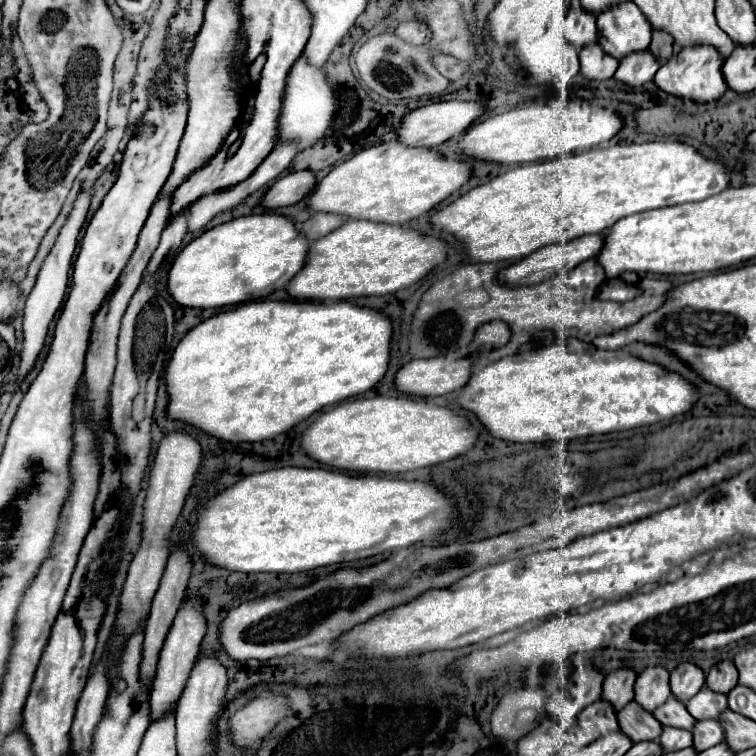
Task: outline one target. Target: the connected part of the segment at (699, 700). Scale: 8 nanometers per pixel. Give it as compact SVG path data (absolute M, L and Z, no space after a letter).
M704 686L702 692L698 692L694 698L690 698L686 702L686 708L696 720L718 718L726 710L726 696L716 694L716 692L708 692L708 688Z

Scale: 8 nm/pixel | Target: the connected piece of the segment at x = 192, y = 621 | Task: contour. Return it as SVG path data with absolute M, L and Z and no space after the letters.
M186 600L176 618L174 618L174 624L168 632L168 638L164 642L164 648L160 652L160 660L158 660L158 670L156 670L156 678L152 682L152 690L150 690L150 722L156 722L156 720L162 720L164 716L172 714L176 710L176 704L186 688L186 682L188 682L188 676L194 668L194 662L196 662L196 656L198 656L198 650L200 650L200 642L206 634L206 618L202 614L202 608L198 602L192 602L192 600Z

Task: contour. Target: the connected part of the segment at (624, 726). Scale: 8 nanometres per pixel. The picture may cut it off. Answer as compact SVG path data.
M630 702L618 712L620 730L634 742L656 742L662 734L662 724L636 702Z

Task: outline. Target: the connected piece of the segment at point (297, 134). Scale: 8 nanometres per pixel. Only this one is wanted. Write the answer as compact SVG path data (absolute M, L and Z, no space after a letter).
M300 56L300 60L294 64L288 76L288 88L282 104L282 114L280 114L280 142L298 138L300 150L312 146L332 126L334 112L336 112L336 98L334 98L334 90L326 80L324 70L308 66L304 56Z

